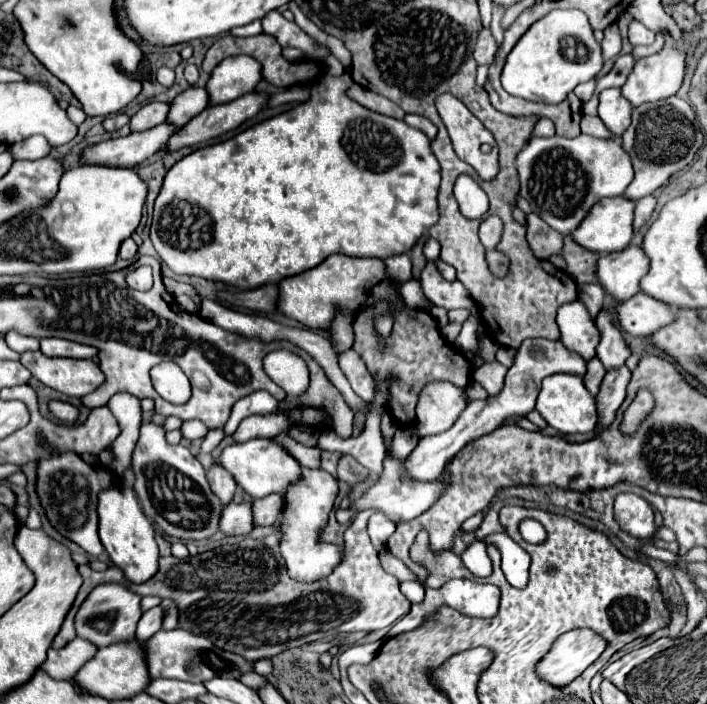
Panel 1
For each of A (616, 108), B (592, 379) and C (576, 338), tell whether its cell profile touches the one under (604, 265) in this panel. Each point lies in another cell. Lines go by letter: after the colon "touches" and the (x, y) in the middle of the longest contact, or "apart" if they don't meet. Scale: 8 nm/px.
A: apart
B: apart
C: apart

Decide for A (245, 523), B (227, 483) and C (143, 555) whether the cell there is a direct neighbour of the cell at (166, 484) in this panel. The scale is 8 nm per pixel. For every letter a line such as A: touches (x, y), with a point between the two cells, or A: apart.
A: touches (219, 519)
B: touches (211, 489)
C: touches (140, 504)

